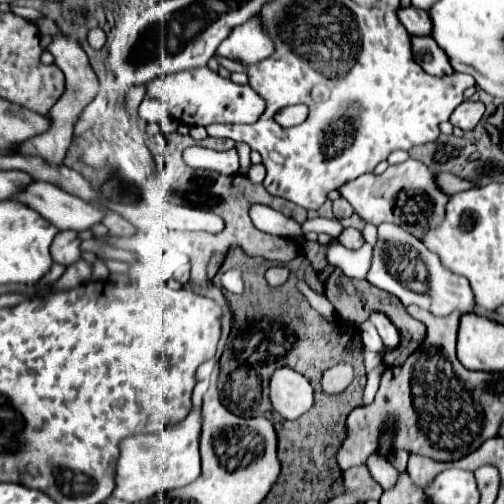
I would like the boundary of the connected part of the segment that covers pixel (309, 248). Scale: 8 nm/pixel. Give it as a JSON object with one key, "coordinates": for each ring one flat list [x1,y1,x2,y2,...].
{"coordinates":[[308,241,308,243,306,243,306,247,302,249,302,253,312,261,314,269,316,269,318,273,322,273,322,271,328,267,326,249,328,249,328,245,320,245,318,241]]}

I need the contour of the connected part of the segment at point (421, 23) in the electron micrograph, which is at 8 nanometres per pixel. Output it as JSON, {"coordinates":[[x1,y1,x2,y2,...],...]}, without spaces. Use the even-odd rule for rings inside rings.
{"coordinates":[[400,7,398,17,410,35,418,35,418,37,432,35,432,19,430,19,428,11,422,11,416,7,406,7,406,9]]}

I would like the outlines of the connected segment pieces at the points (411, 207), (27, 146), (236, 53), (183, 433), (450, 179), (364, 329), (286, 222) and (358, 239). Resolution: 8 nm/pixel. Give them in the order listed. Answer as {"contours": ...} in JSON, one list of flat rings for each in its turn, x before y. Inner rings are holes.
{"contours":[[[408,159,400,165,390,165,382,175,360,175,360,179,354,179,352,183,340,187,340,193,344,199,350,201,350,205,364,223,376,227,382,223,394,223,418,239,422,239,426,233,422,225,436,227,444,221,446,203,450,199,450,195,440,189,436,173,416,159]],[[54,35,52,43,46,49,54,55,56,67,64,73,64,77,66,77,66,89,64,89,62,97,54,103,54,107,50,109,50,113,48,113,48,121,50,121,48,131,26,139,20,145,18,153,22,153,22,155,40,155,40,157,44,157,44,159,48,159,52,163,62,163,62,159,66,155,66,149,72,143,72,133,74,133,74,125,76,125,78,117,82,115,84,107,98,93,98,79,96,79,92,67,88,65,88,57,86,57,86,51,82,49,82,43,76,37,72,37,72,35]],[[254,15,246,23,230,31,230,35,220,43,216,55,226,57,228,61,254,65,274,55,274,51,276,47,266,33,264,21,260,19,260,15]],[[194,407,184,421,168,425,160,433,132,435,124,439,120,443,120,459,116,465,116,491,112,495,122,501,136,503,196,481,200,477,200,433,202,409]],[[438,173,438,179,440,179,444,191,448,191,448,193,452,193,452,195,458,193,458,191,462,191,462,189,472,189,472,187,474,187,474,185,468,183,466,179,460,179,460,177,450,175,450,173]],[[368,321,360,323,358,329,360,329,362,343,364,343,366,351,374,351,374,353,378,353,378,355,382,355,382,353,386,351,386,349,384,349,384,343,382,343,382,339,380,339,380,335,376,333,376,329,372,329,372,325,370,325]],[[252,205,250,219,260,231,266,231,270,235,282,235,282,237,302,235,300,225,294,219,288,219,286,215,276,213,272,207,266,205]],[[346,229,338,239,348,249,360,249,364,245,364,237,362,237,362,233,358,229]]]}

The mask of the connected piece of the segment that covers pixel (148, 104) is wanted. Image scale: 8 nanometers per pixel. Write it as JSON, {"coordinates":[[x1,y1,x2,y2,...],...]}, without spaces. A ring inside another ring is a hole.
{"coordinates":[[146,95,144,101,140,103,140,117,146,119,148,123,154,123,154,121,160,121,162,117,166,117,166,109,160,101]]}

